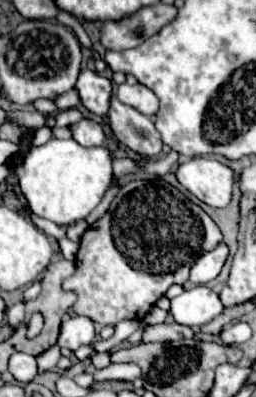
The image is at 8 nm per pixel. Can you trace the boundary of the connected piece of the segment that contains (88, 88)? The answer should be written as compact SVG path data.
M82 70L76 82L82 104L96 116L108 114L108 104L112 96L112 82L104 76L98 76L92 70Z

